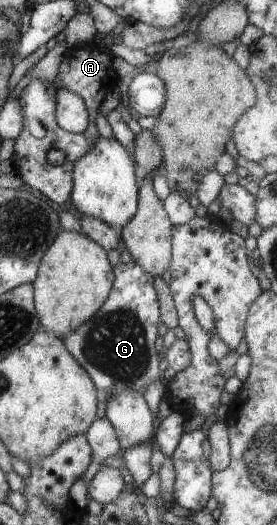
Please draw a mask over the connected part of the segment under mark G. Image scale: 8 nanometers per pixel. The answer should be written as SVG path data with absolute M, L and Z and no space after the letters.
M133 261L126 265L118 262L113 274L112 287L104 303L88 321L81 323L60 340L95 385L98 398L96 418L105 417L107 399L115 393L129 387L142 394L148 384L162 375L158 369L161 355L154 347L160 322L160 307L153 285L154 276Z

